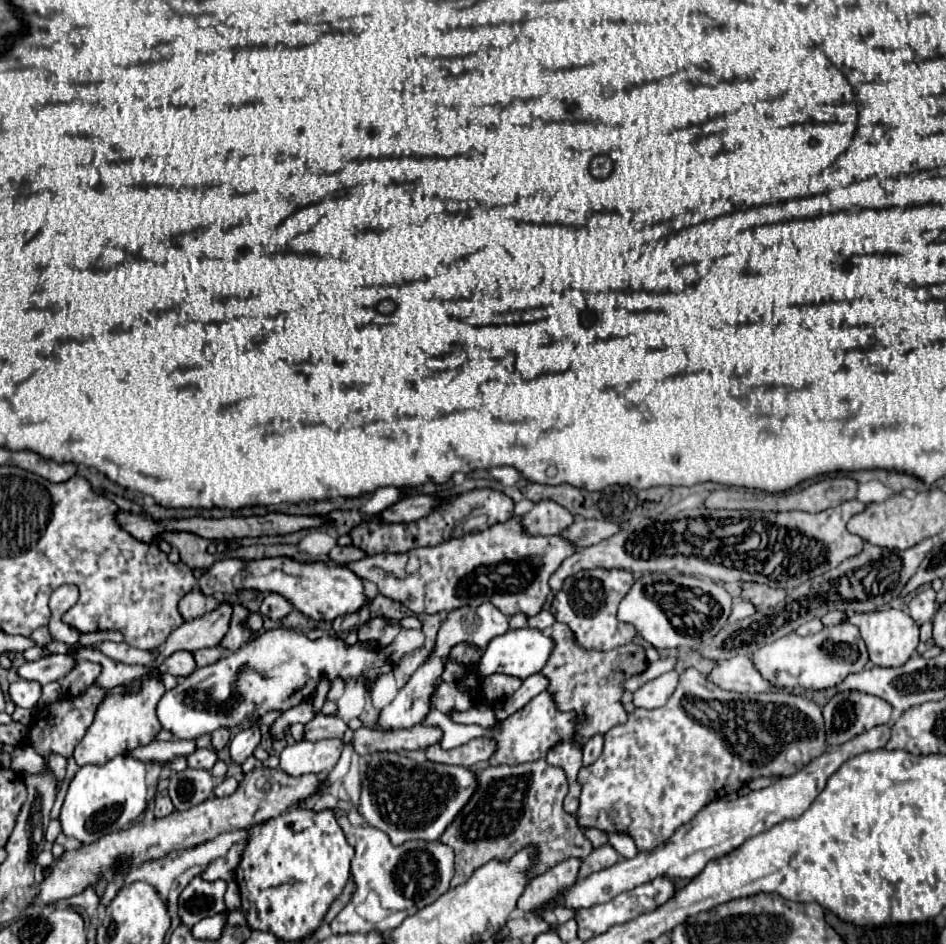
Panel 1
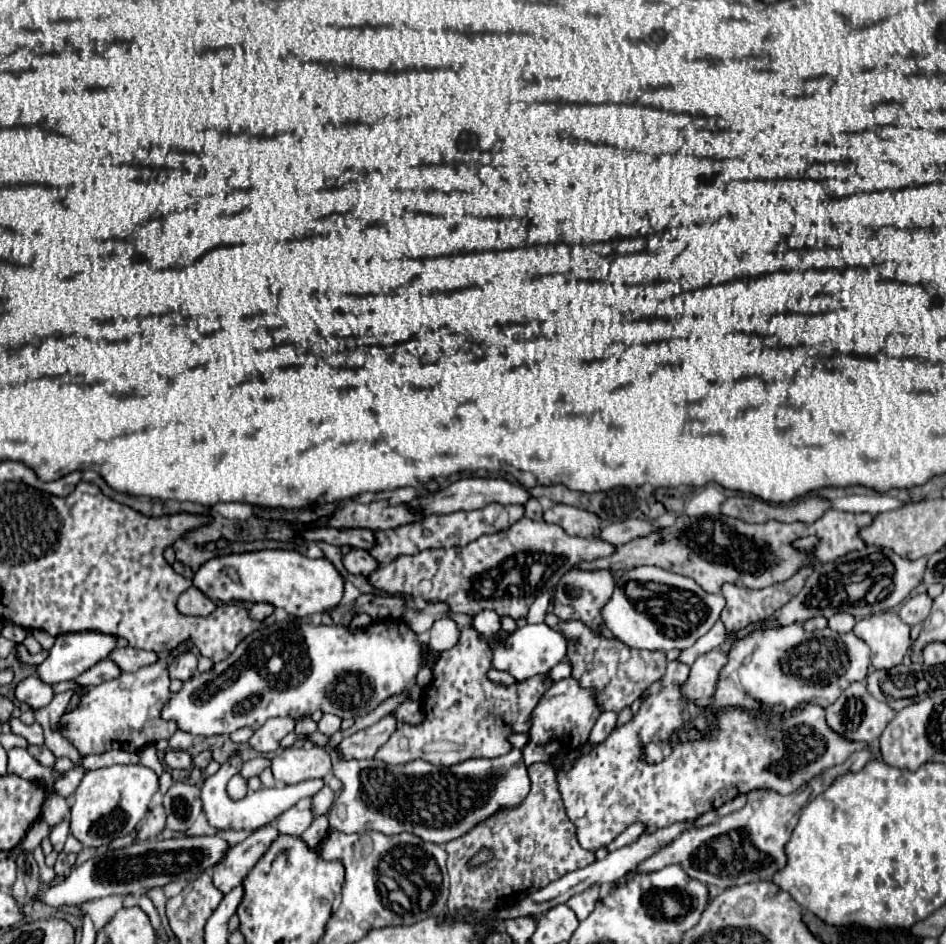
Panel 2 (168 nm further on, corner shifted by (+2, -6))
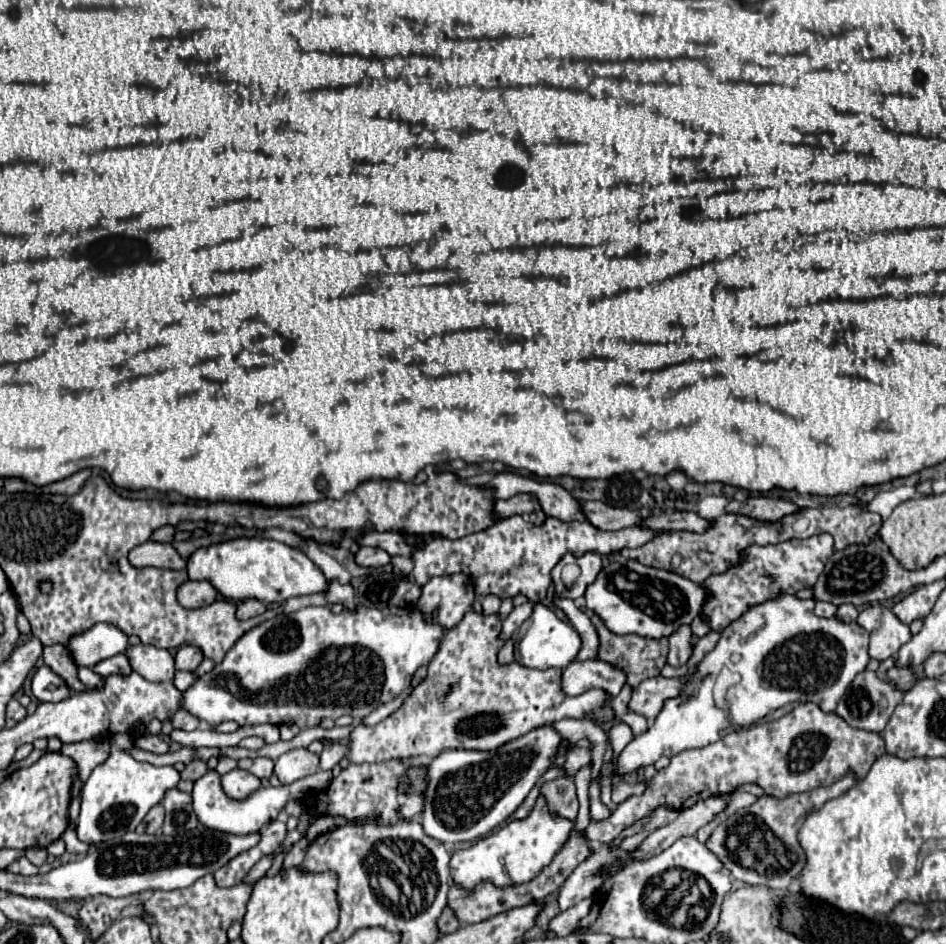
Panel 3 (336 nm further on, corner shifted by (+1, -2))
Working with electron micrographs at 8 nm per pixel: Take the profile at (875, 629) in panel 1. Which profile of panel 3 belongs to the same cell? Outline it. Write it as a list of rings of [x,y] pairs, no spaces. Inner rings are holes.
[[[870,605],[866,607],[856,623],[870,633],[870,657],[884,661],[898,653],[898,649],[910,641],[912,633],[888,607]]]

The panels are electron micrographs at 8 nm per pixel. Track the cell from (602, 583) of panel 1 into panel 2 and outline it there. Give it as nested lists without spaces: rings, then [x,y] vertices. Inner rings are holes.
[[[571,569],[569,573],[563,575],[563,579],[557,585],[555,597],[553,597],[553,605],[555,605],[555,615],[563,621],[583,621],[589,629],[593,629],[593,633],[601,635],[601,609],[605,607],[605,601],[609,601],[609,597],[613,595],[615,589],[615,579],[611,575],[611,571],[579,571],[579,569]]]

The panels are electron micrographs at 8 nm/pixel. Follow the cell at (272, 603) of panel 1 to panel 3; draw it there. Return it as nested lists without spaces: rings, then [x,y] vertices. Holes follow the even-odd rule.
[[[246,599],[238,605],[238,611],[236,611],[236,617],[238,619],[250,619],[250,617],[256,617],[260,613],[266,611],[266,603],[258,601],[258,599]]]

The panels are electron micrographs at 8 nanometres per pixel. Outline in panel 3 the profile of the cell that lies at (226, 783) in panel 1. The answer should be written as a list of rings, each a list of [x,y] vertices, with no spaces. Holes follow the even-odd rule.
[[[234,769],[222,775],[222,789],[230,799],[246,799],[250,793],[260,789],[260,779],[244,769]]]

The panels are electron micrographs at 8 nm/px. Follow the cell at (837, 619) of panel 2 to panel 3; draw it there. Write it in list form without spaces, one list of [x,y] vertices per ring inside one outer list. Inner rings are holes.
[[[846,603],[846,605],[840,605],[840,607],[838,607],[836,617],[838,617],[840,621],[844,621],[844,623],[852,623],[852,621],[856,621],[858,611],[856,611],[854,605],[848,605],[848,603]]]

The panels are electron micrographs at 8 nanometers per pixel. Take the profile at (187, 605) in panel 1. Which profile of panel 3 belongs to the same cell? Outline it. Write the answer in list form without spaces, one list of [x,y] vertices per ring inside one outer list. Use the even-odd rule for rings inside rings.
[[[186,581],[178,587],[178,603],[186,609],[206,607],[216,601],[218,591],[208,581]]]

